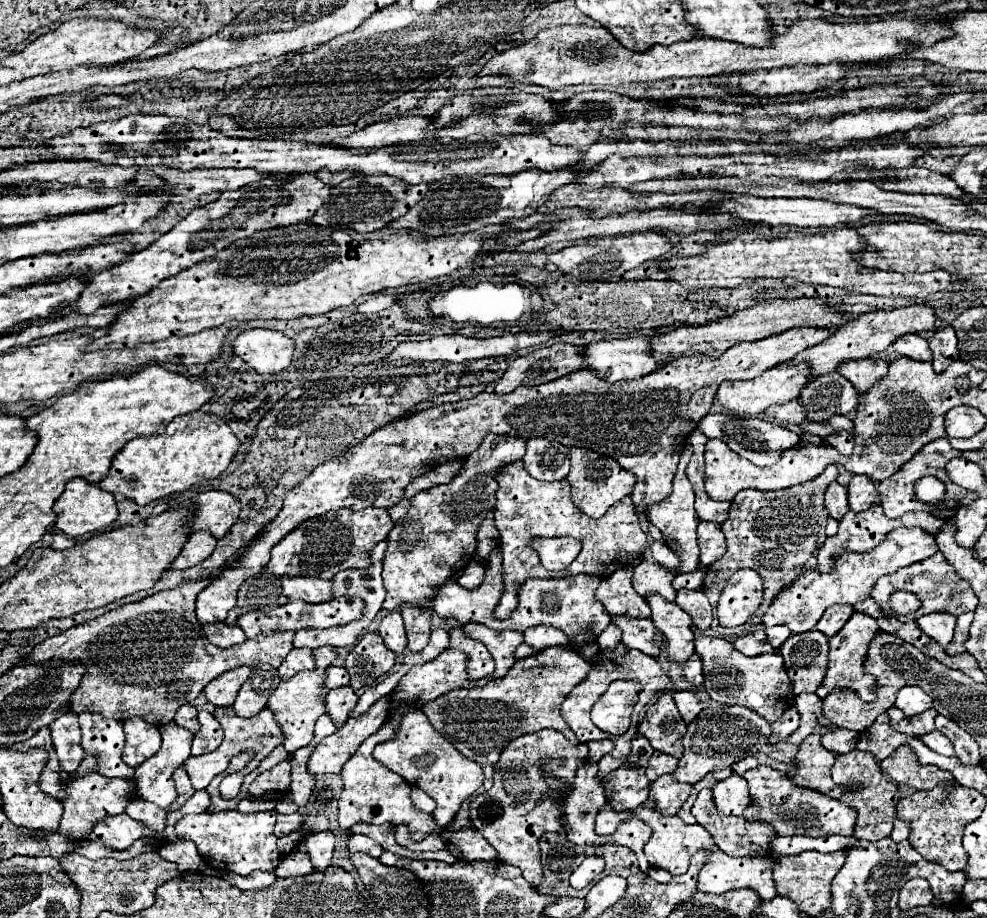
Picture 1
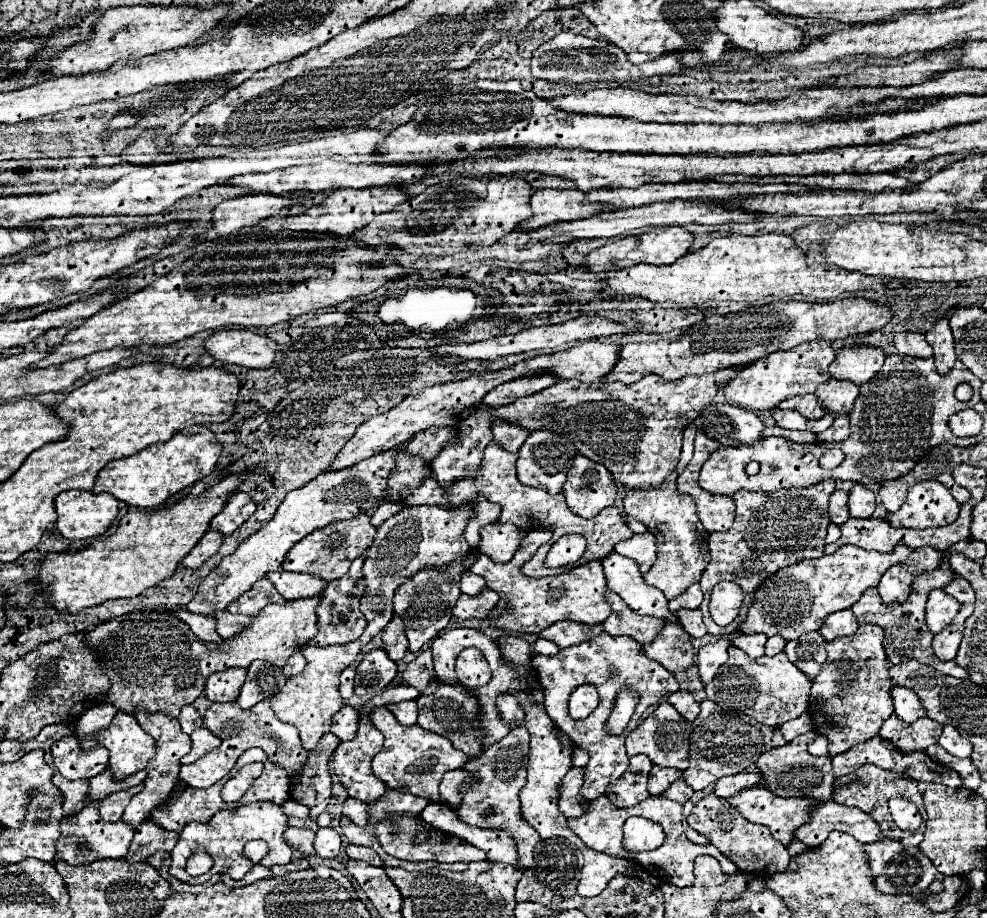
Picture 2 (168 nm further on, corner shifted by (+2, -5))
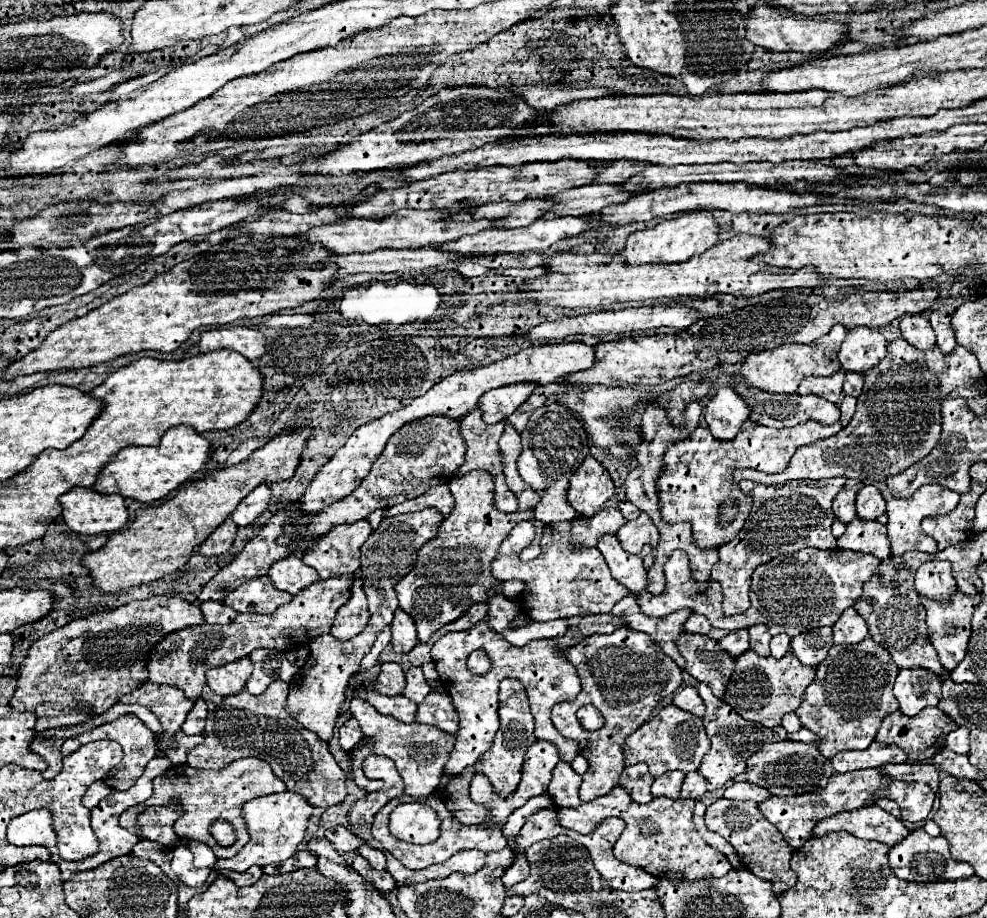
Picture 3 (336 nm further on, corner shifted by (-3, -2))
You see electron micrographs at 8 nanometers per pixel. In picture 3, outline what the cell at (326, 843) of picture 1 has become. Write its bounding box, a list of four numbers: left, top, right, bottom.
[326,825,364,853]

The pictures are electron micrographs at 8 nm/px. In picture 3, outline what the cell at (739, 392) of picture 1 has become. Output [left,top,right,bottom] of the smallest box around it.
[740,325,846,393]

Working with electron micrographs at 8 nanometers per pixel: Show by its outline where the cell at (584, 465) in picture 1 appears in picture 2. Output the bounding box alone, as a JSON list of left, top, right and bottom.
[563,454,617,518]

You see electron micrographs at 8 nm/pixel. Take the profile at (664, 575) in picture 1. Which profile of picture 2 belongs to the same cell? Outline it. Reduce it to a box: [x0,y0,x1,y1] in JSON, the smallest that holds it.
[623,424,711,600]

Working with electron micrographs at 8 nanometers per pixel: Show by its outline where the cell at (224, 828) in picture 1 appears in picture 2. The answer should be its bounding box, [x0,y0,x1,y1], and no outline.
[169,802,291,884]

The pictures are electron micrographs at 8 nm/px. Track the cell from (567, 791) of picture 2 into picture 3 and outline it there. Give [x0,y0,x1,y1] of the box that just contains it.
[548,763,582,807]

